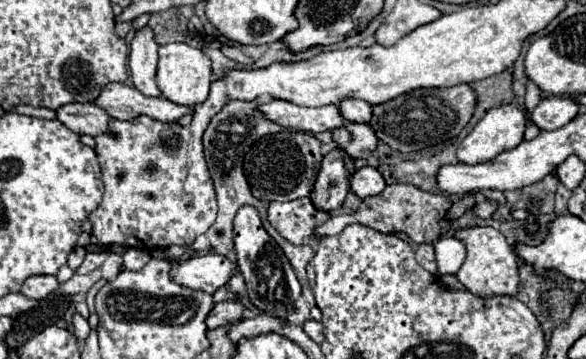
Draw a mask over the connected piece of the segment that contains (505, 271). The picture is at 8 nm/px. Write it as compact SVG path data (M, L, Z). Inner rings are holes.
M488 225L486 227L466 227L466 229L458 229L454 237L462 239L468 249L466 261L456 273L456 277L470 293L484 297L484 299L494 297L494 295L516 295L518 291L516 255L512 253L506 237L500 231Z

